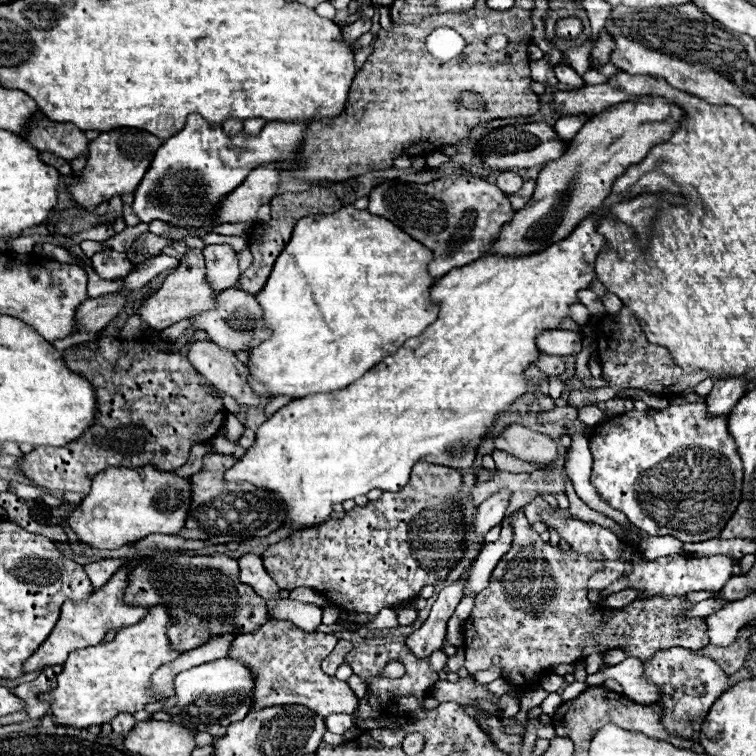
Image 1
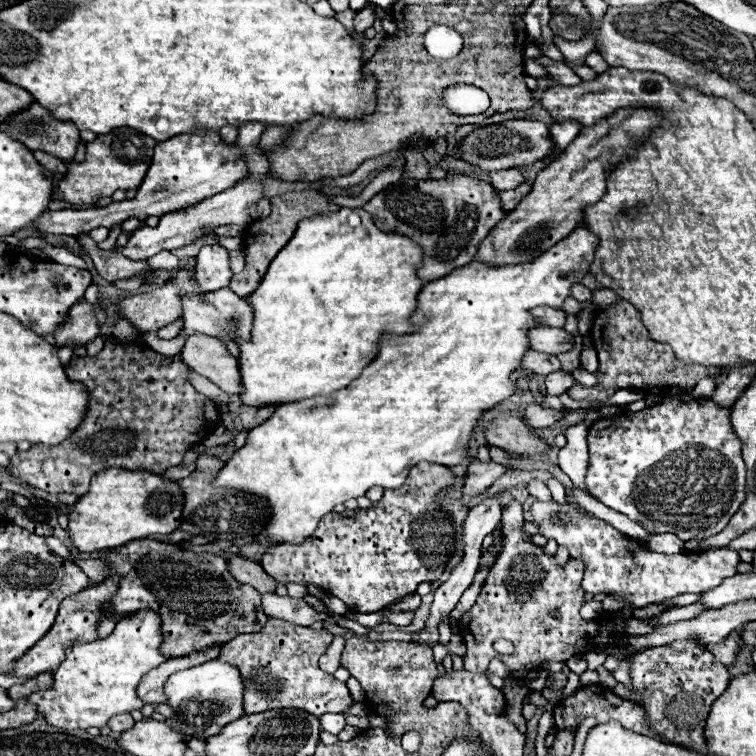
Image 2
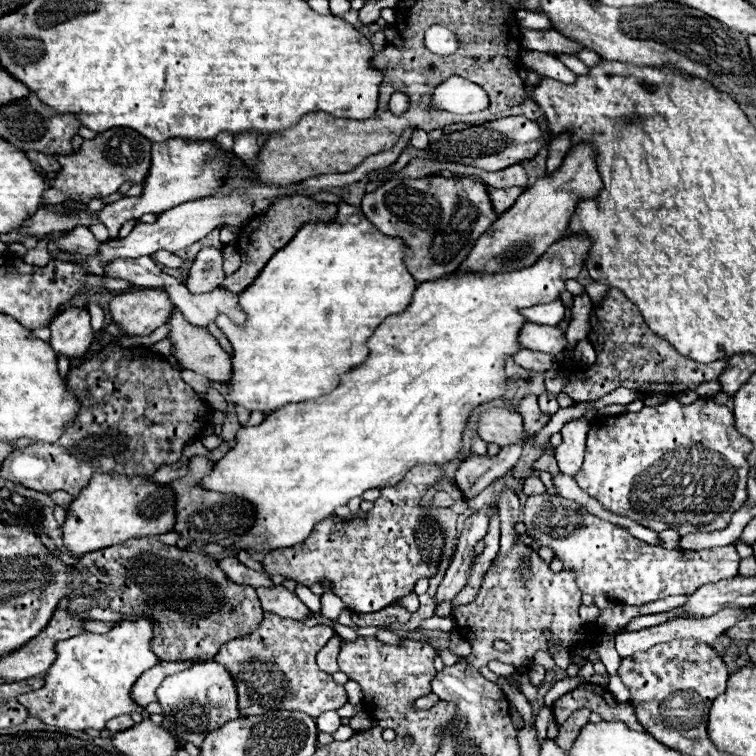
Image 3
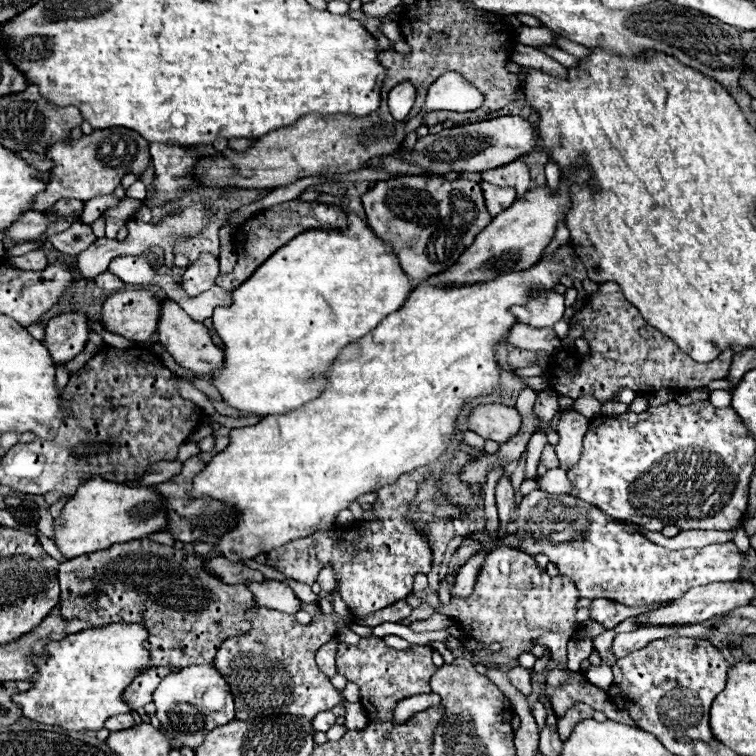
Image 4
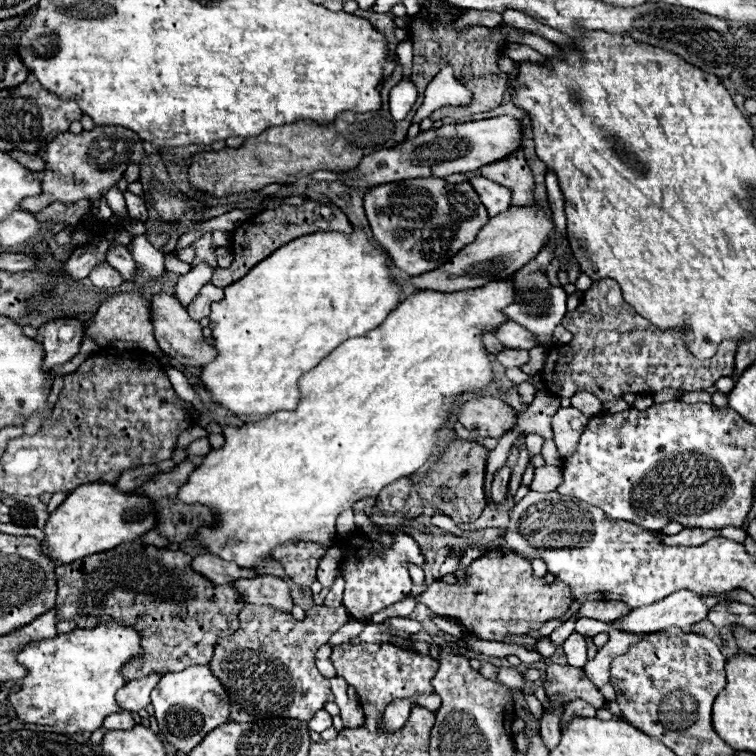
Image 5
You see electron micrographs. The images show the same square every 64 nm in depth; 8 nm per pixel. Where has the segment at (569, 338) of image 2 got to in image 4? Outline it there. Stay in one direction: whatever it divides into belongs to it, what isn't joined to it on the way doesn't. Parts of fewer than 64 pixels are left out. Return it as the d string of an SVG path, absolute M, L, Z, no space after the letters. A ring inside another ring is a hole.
M516 324L508 334L508 344L524 350L544 350L548 354L556 354L562 348L560 338L552 328L530 328L528 324Z

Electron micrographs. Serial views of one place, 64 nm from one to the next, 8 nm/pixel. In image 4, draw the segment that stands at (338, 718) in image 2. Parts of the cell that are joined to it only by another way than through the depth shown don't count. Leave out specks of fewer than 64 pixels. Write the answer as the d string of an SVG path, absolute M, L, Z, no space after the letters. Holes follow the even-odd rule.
M330 710L316 714L316 718L312 720L312 728L314 728L316 732L328 732L334 724L336 724L336 716L334 716Z

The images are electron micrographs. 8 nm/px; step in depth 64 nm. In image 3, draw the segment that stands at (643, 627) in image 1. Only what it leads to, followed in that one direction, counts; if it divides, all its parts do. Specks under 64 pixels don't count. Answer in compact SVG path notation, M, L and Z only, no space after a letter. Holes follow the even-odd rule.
M504 490L500 494L498 514L502 522L498 556L486 572L476 600L454 610L458 632L472 646L470 656L466 656L466 664L480 670L490 660L500 660L504 664L512 664L514 668L526 668L528 660L532 660L538 650L546 650L550 656L556 654L552 640L558 640L568 652L578 646L596 646L604 632L596 630L598 624L582 622L578 616L582 592L576 586L576 574L570 570L554 574L550 564L542 562L534 548L518 542L514 526L520 522L520 502L512 490ZM494 640L506 640L512 650L506 654L498 652L492 646Z

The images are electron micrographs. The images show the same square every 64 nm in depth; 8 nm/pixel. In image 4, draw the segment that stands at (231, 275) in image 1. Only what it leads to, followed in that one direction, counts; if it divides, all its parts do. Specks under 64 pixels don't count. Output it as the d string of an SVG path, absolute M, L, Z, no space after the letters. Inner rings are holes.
M202 252L200 258L190 264L182 276L182 288L188 294L200 294L216 284L216 278L220 276L220 266L218 266L218 256L210 252Z

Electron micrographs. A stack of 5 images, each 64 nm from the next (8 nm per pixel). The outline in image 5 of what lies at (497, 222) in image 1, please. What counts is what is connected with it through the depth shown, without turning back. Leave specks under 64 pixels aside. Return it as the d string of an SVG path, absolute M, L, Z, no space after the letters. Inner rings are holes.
M412 178L380 184L364 194L364 210L374 240L408 276L440 268L470 244L490 216L470 182L450 184L444 178Z

